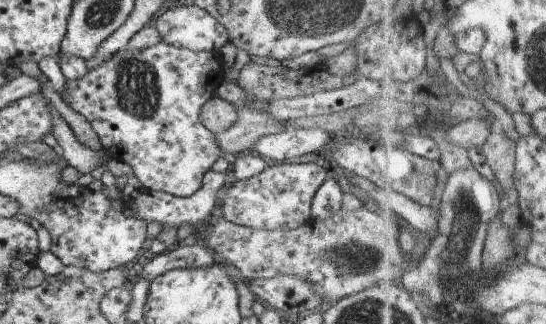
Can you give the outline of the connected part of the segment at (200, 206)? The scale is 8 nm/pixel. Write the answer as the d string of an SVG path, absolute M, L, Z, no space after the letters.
M212 169L208 170L203 177L201 188L191 196L177 196L166 192L151 192L143 189L140 196L135 199L136 217L143 219L146 223L149 221L158 221L163 227L171 225L179 228L183 223L190 223L194 227L198 223L204 223L204 219L211 215L212 209L216 205L216 193L222 190L224 185L224 172L216 173Z

